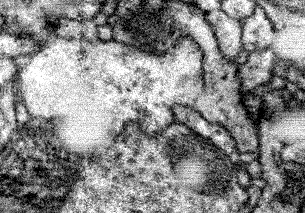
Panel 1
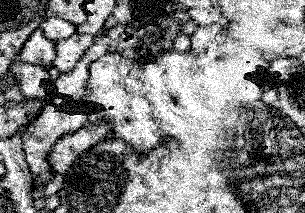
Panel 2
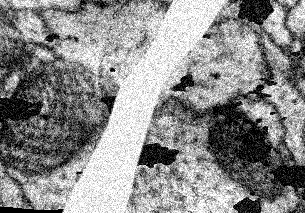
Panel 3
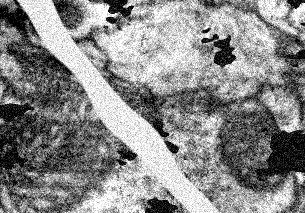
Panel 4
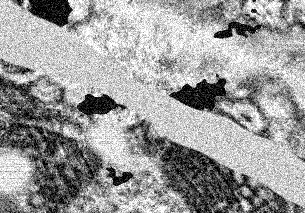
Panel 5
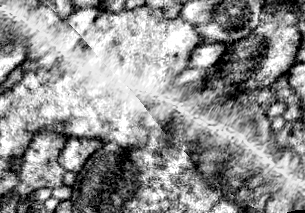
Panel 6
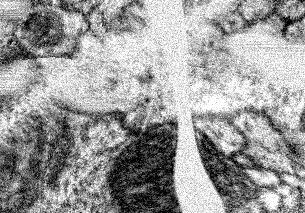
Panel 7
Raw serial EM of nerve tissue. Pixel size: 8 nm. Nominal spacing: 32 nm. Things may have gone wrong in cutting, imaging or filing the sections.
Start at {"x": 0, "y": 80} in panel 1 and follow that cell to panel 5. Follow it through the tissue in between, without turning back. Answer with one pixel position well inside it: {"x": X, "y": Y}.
{"x": 40, "y": 91}

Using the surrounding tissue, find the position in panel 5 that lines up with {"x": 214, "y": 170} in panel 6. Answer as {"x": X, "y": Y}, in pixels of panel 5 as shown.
{"x": 57, "y": 187}

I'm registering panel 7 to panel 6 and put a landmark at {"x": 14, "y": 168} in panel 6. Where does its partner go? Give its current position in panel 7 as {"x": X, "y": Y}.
{"x": 301, "y": 152}

